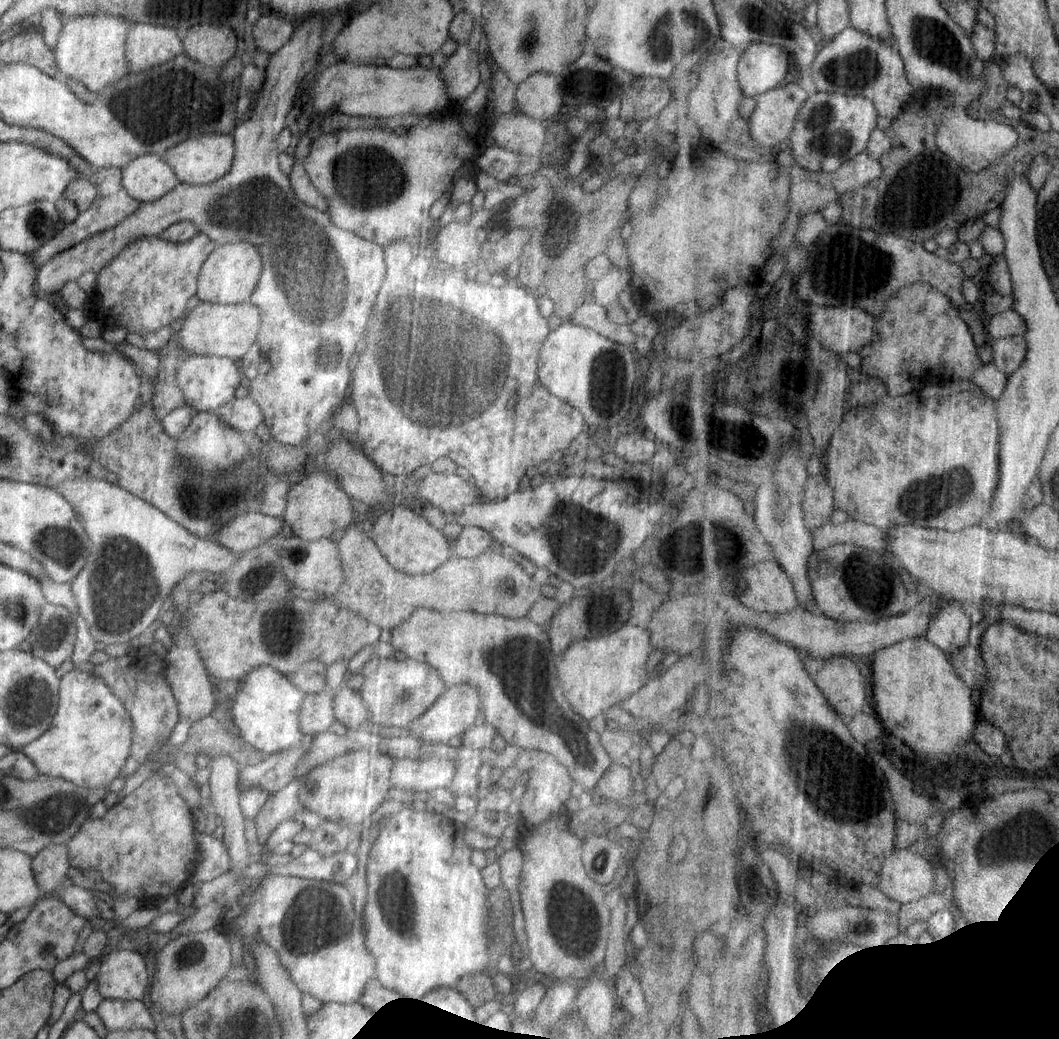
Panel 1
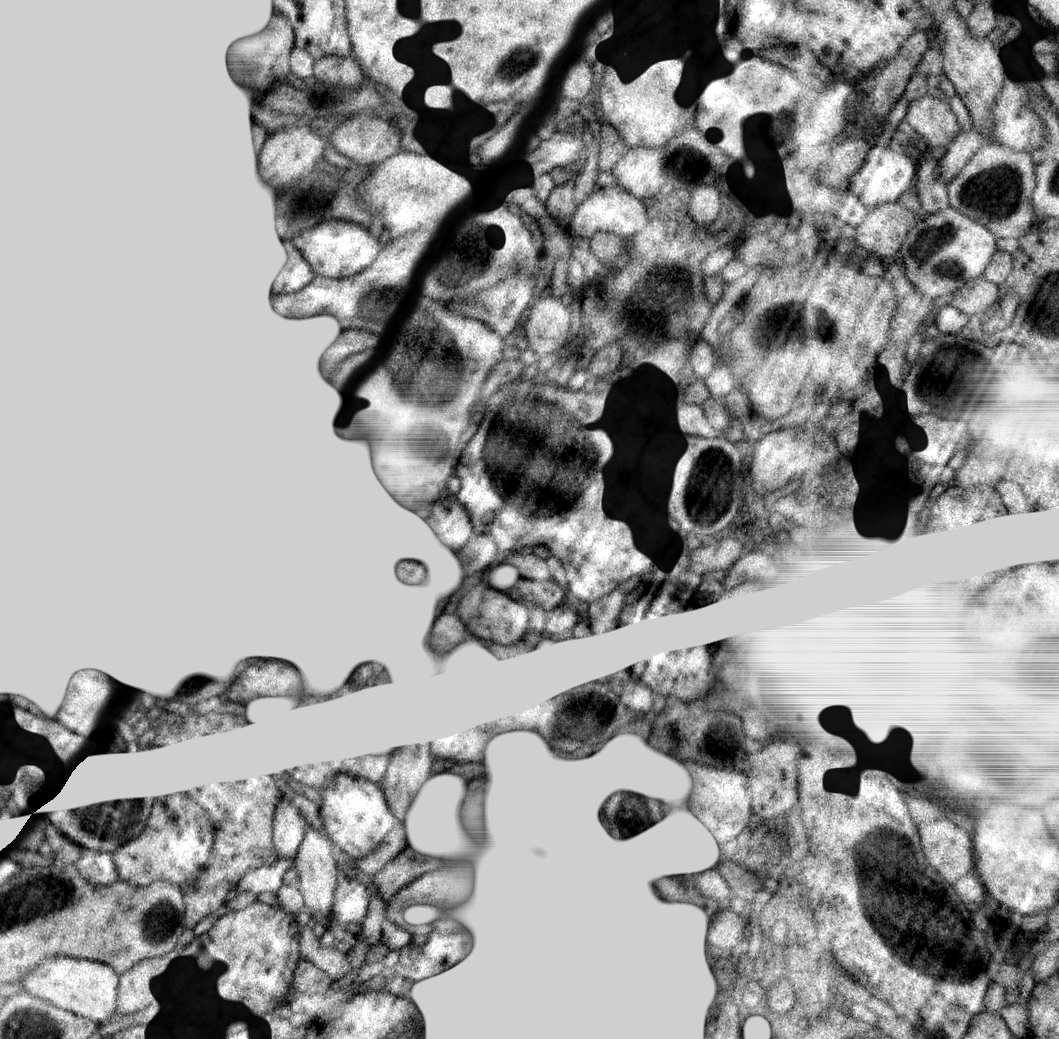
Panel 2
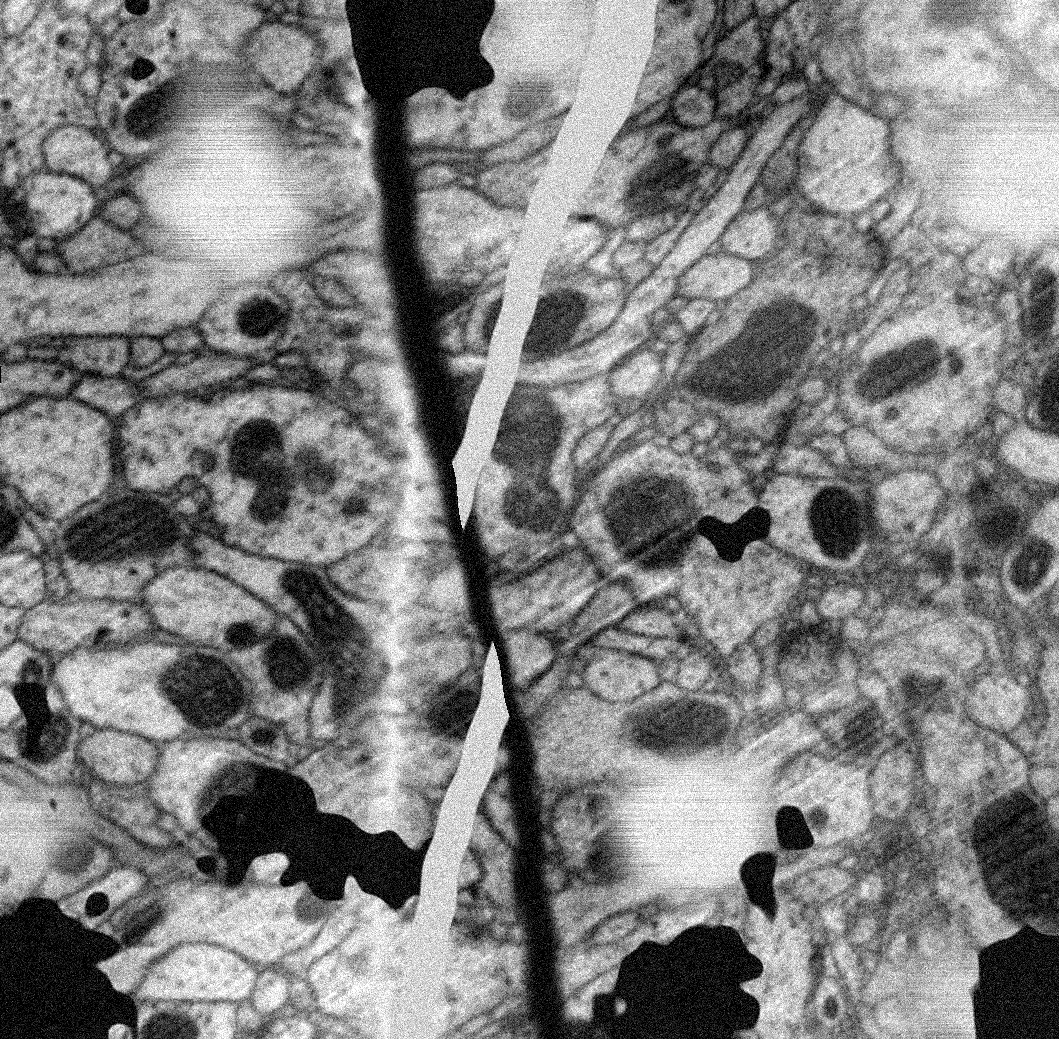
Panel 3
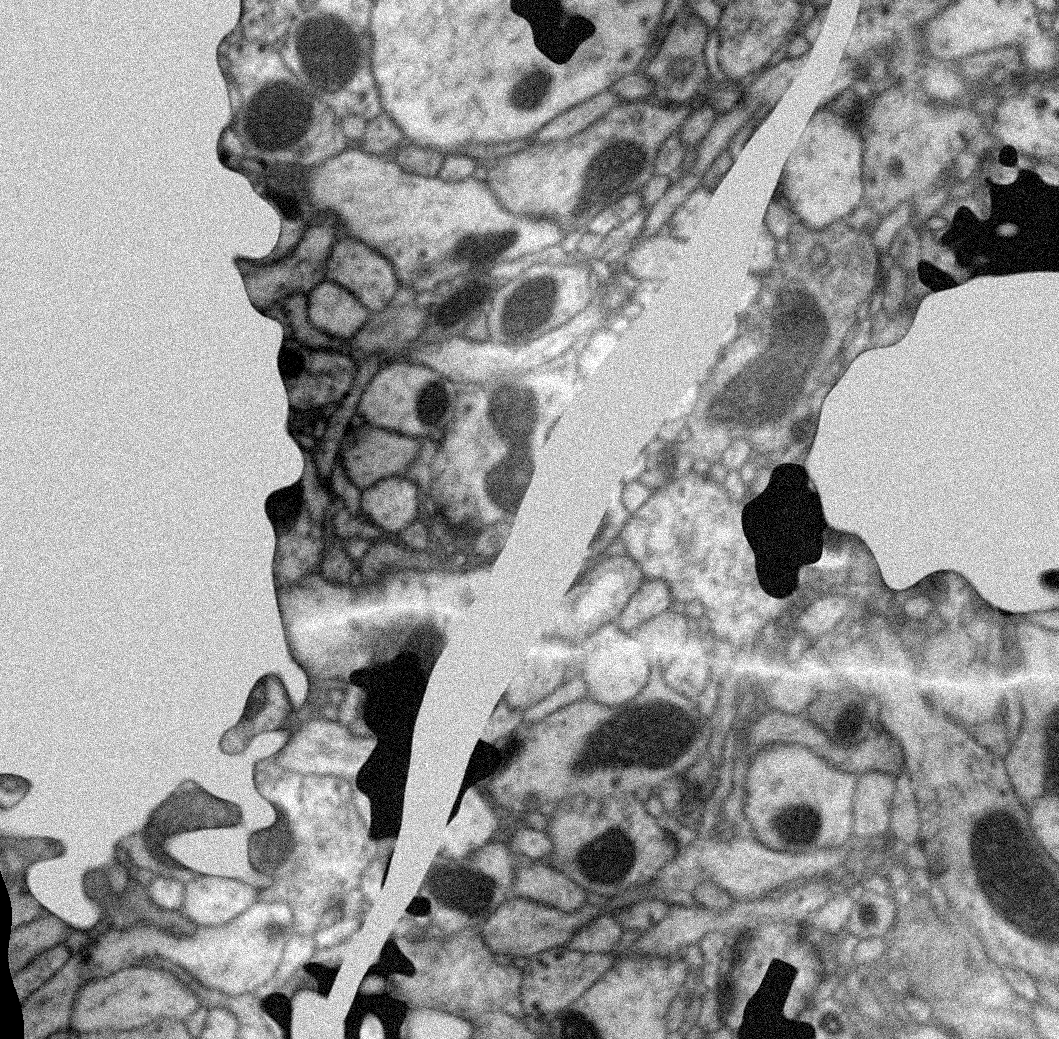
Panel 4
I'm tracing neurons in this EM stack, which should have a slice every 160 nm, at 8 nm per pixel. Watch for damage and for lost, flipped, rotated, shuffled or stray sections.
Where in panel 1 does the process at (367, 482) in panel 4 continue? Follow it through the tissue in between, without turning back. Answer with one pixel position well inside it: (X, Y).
(211, 330)

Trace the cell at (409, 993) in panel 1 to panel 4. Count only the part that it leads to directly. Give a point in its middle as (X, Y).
(609, 1038)

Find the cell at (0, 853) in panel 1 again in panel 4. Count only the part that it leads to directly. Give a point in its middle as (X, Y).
(124, 1000)

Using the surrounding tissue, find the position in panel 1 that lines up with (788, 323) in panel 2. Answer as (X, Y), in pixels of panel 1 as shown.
(668, 221)

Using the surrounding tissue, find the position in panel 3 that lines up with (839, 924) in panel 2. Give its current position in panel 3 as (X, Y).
(968, 903)

